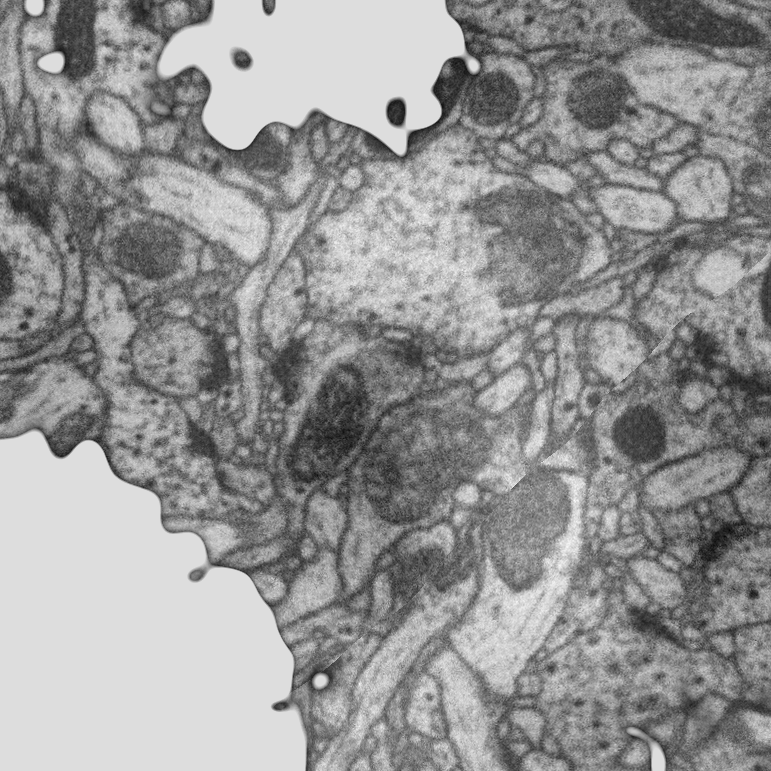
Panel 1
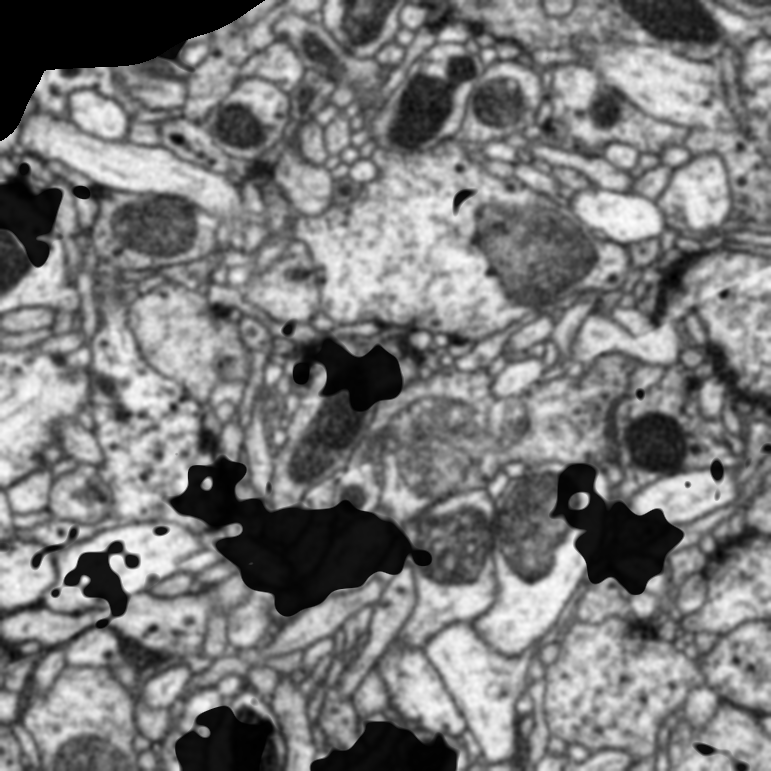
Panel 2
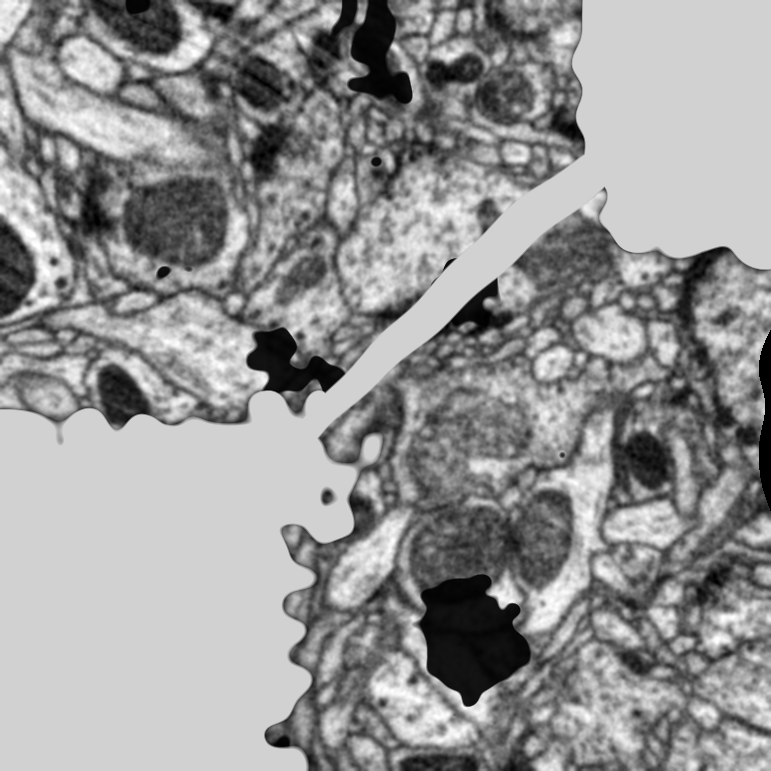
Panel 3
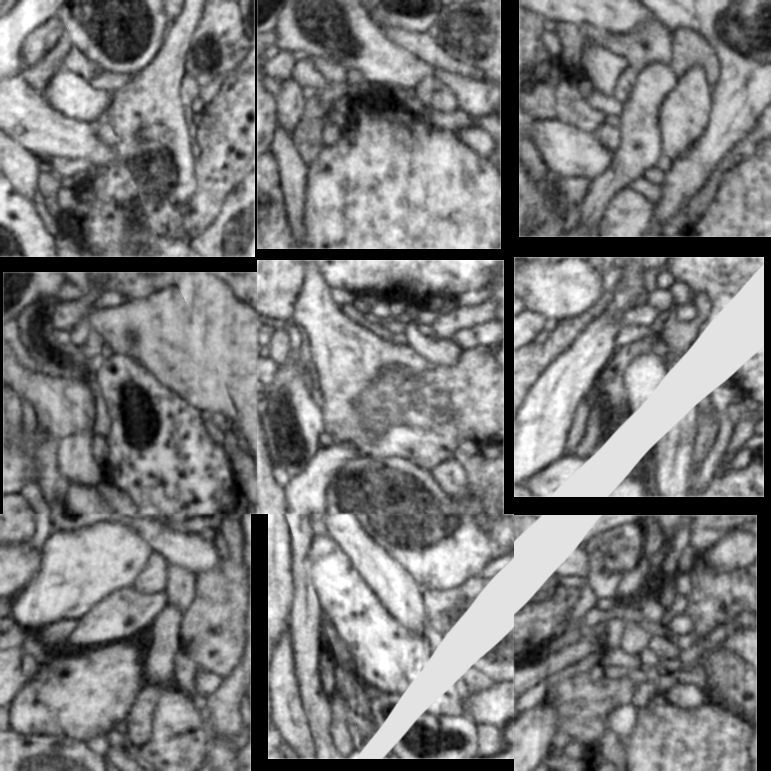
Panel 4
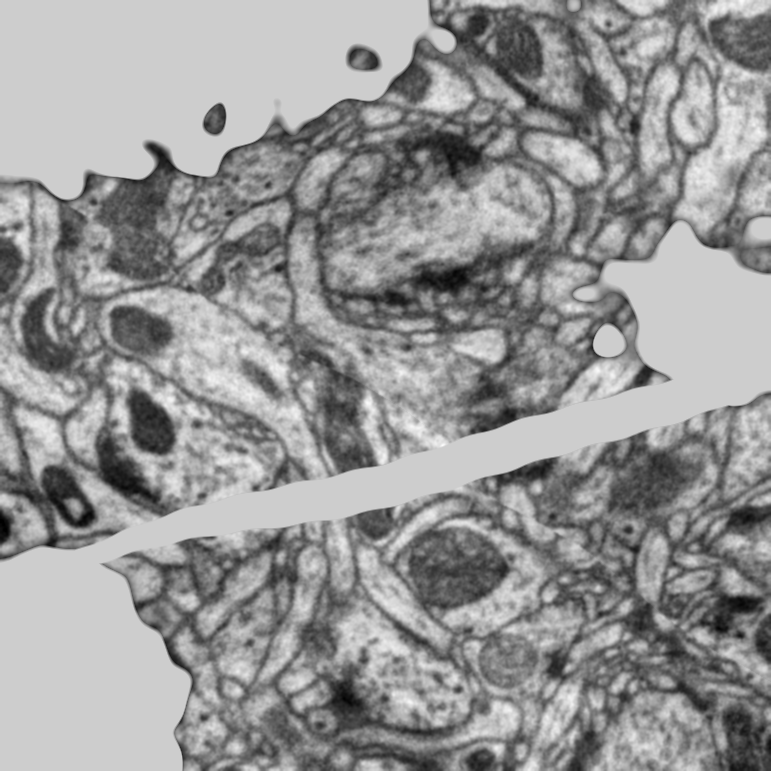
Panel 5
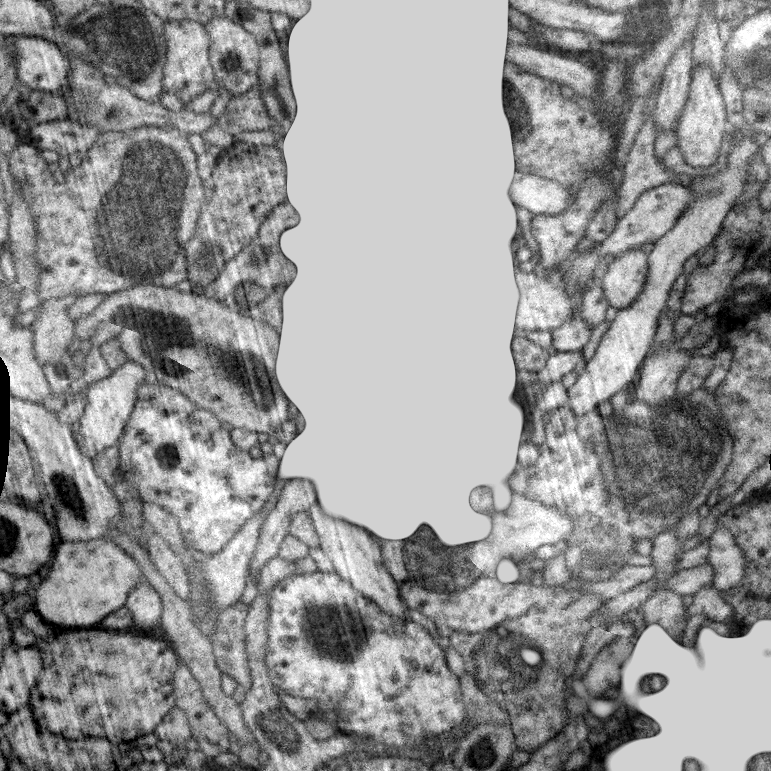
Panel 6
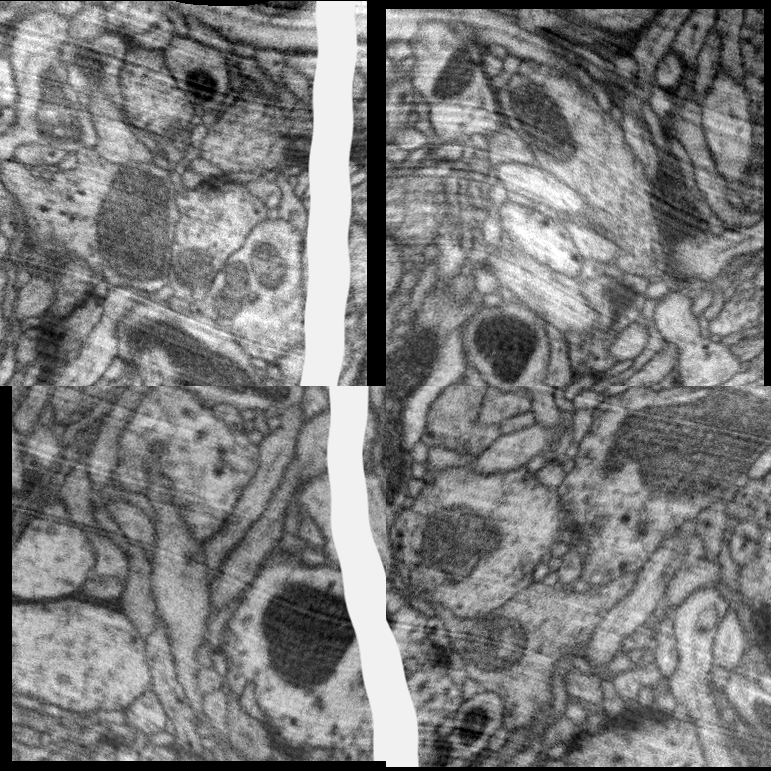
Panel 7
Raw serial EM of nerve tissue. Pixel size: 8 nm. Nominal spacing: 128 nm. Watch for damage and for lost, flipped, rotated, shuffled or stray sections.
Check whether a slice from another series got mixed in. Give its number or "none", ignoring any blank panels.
none

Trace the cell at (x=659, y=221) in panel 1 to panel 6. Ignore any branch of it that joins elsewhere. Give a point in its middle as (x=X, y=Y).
(x=540, y=196)

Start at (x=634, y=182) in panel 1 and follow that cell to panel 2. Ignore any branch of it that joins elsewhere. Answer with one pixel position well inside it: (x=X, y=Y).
(x=596, y=169)

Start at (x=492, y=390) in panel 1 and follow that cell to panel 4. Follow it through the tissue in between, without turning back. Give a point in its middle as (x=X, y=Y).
(x=523, y=329)

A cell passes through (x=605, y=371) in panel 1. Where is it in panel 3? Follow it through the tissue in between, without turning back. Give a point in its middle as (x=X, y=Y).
(x=620, y=337)

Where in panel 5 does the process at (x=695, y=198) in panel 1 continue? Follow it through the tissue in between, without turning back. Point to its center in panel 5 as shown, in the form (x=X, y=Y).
(x=691, y=120)

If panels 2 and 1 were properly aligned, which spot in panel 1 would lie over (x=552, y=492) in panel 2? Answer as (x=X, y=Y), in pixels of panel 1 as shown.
(x=545, y=494)

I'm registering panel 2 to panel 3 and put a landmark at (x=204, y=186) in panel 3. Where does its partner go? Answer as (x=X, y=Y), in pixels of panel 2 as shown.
(x=182, y=200)

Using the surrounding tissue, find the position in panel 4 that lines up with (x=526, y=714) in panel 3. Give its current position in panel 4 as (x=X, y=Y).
(x=513, y=697)

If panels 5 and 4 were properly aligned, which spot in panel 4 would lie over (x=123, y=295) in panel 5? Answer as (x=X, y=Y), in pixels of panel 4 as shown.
(x=128, y=306)

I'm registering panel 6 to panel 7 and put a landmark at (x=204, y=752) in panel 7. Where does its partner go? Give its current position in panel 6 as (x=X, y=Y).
(x=229, y=751)

